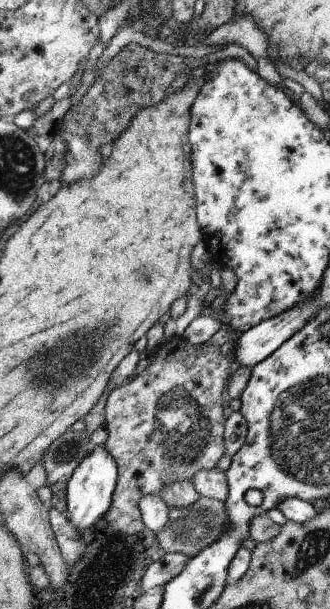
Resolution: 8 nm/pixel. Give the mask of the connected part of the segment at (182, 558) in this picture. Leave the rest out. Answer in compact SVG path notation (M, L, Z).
M166 553L157 563L149 565L140 581L141 592L149 592L157 587L167 585L171 579L177 577L190 560L183 553Z

